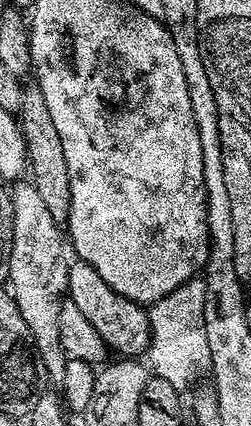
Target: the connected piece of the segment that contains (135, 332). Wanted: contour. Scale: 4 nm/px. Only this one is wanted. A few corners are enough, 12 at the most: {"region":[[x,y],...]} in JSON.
{"region":[[69,262],[68,301],[114,355],[149,348],[149,312],[91,264]]}

